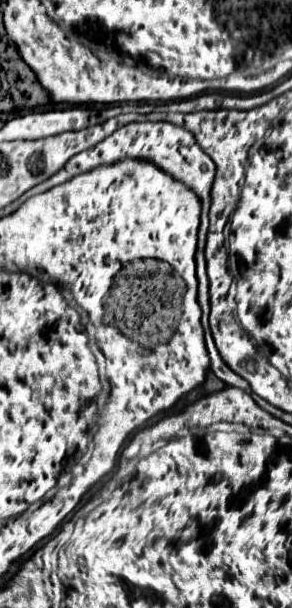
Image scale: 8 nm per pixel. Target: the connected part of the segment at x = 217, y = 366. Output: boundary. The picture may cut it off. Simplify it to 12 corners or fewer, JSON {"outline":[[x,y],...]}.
{"outline":[[205,322],[205,342],[211,356],[211,372],[225,384],[249,392],[243,380],[221,360]]}

